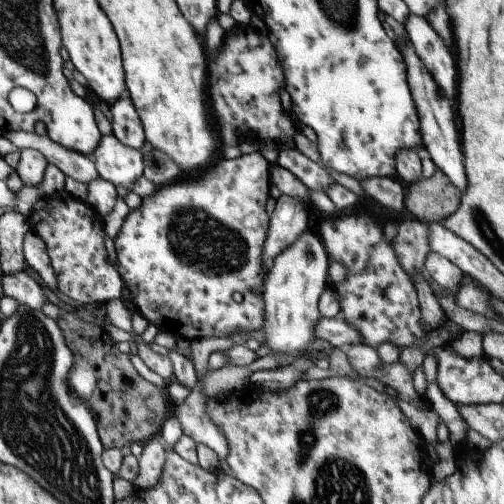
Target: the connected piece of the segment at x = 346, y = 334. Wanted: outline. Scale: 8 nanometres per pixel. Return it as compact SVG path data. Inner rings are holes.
M343 316L334 318L322 317L319 323L313 326L316 338L322 339L339 349L346 349L352 343L360 343L360 333L347 324Z

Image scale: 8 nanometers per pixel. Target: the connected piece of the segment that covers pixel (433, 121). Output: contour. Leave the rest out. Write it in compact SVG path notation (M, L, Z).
M410 39L401 45L397 44L406 65L407 83L416 108L418 108L419 131L426 152L432 162L453 182L453 185L462 194L467 187L467 178L460 148L460 134L454 122L454 112L450 100L440 92L440 87L435 78L430 74L427 66L422 62L419 54L415 51Z

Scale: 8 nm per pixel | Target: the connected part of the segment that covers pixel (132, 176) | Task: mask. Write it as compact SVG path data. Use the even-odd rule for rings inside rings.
M102 135L91 158L100 177L110 181L116 188L130 185L142 175L143 152L123 145L114 135Z

